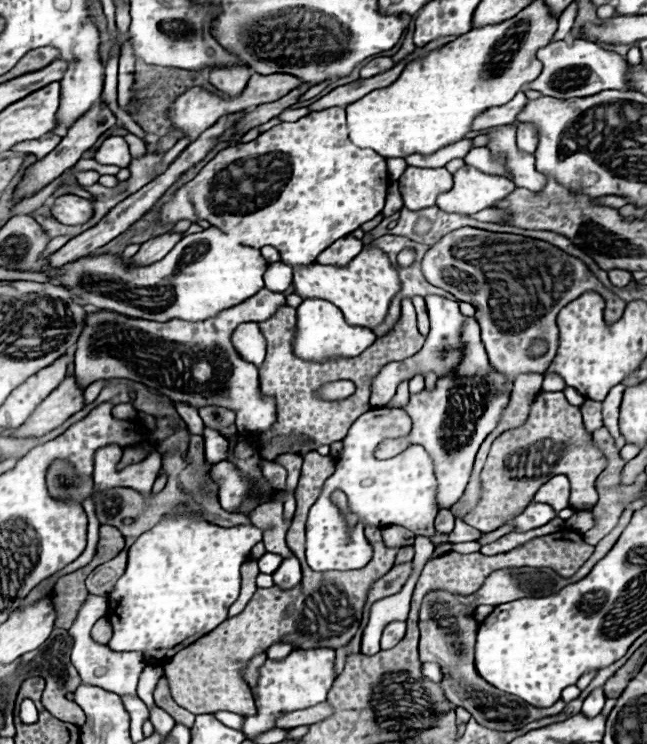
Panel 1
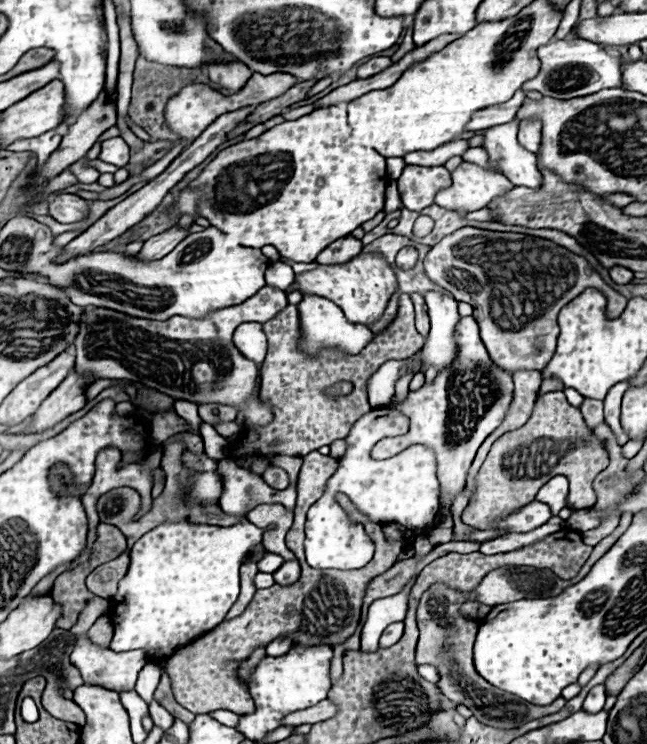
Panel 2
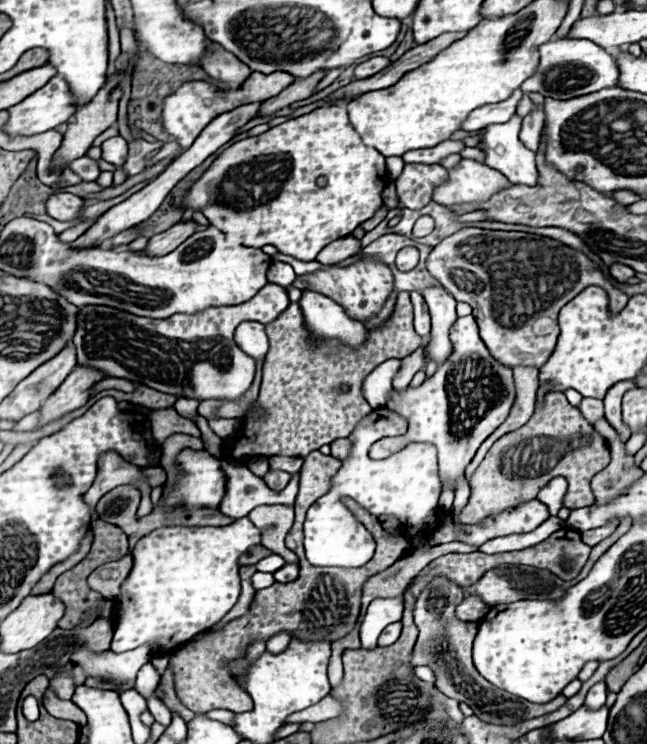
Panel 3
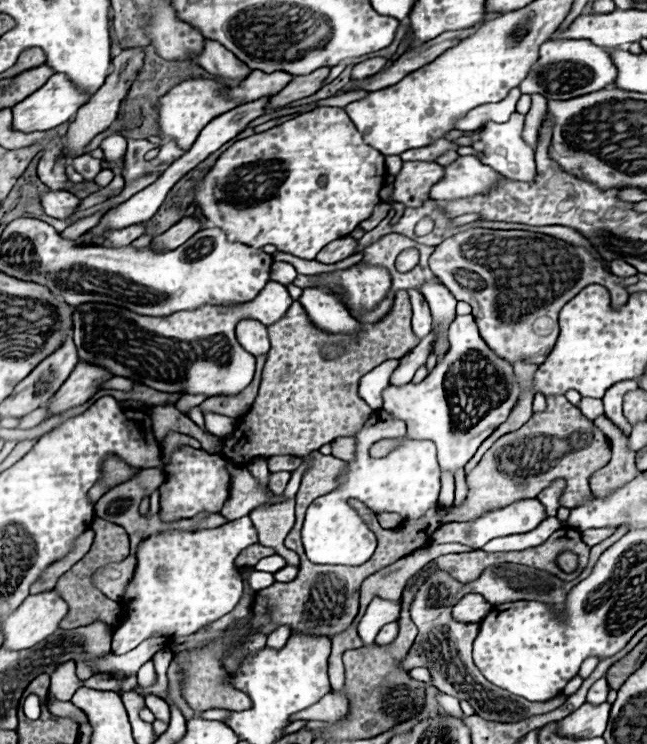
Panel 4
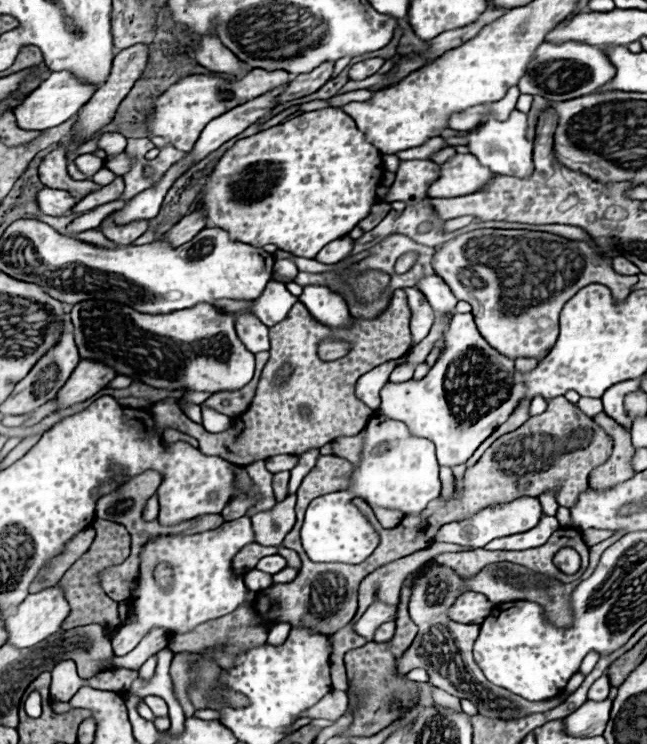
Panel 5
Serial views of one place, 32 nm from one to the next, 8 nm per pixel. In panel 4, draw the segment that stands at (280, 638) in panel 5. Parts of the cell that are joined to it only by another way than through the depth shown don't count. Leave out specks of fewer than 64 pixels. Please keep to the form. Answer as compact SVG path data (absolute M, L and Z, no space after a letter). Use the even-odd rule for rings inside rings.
M278 626L274 632L268 634L268 646L270 648L280 648L286 644L286 638L290 636L290 630L288 626Z

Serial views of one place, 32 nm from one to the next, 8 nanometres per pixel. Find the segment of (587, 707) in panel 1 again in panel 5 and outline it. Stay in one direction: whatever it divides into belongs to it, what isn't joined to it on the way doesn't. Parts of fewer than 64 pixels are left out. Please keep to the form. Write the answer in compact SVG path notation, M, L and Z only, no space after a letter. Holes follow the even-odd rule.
M602 674L588 690L588 698L590 700L604 700L604 696L608 696L610 692L610 680L608 680L608 674Z

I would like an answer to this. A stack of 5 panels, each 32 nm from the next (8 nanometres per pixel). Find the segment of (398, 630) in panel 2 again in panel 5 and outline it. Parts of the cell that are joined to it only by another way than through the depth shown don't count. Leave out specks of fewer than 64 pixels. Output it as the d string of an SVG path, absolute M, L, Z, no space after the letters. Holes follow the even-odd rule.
M394 621L382 624L374 632L374 640L378 640L378 642L388 642L388 640L392 640L392 636L394 636Z

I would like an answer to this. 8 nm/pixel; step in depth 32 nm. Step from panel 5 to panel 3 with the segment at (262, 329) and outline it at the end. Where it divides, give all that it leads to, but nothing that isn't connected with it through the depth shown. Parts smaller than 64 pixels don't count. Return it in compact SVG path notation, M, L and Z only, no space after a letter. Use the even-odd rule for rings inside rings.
M252 320L240 322L236 328L234 340L254 360L264 358L268 352L268 336L266 336L264 324L260 324L260 322L252 322Z

